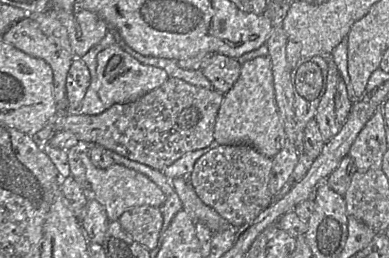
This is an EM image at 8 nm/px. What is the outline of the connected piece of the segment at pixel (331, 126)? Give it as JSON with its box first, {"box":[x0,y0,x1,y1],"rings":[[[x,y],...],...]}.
{"box":[314,60,341,141],"rings":[[[328,60],[327,86],[317,108],[314,120],[318,124],[319,130],[326,141],[334,137],[341,129],[341,125],[336,120],[335,114],[335,94],[337,89],[337,68],[334,62]]]}

